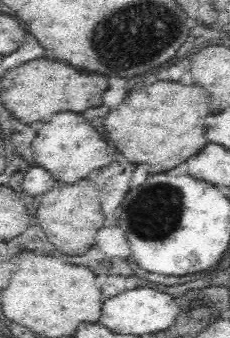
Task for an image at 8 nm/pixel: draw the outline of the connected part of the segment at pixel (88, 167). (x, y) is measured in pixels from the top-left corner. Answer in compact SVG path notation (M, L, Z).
M57 113L51 117L47 125L39 131L33 141L33 159L37 166L44 167L55 179L63 183L77 183L91 175L95 169L107 167L113 159L109 155L107 143L99 137L99 133L83 119L79 113Z

